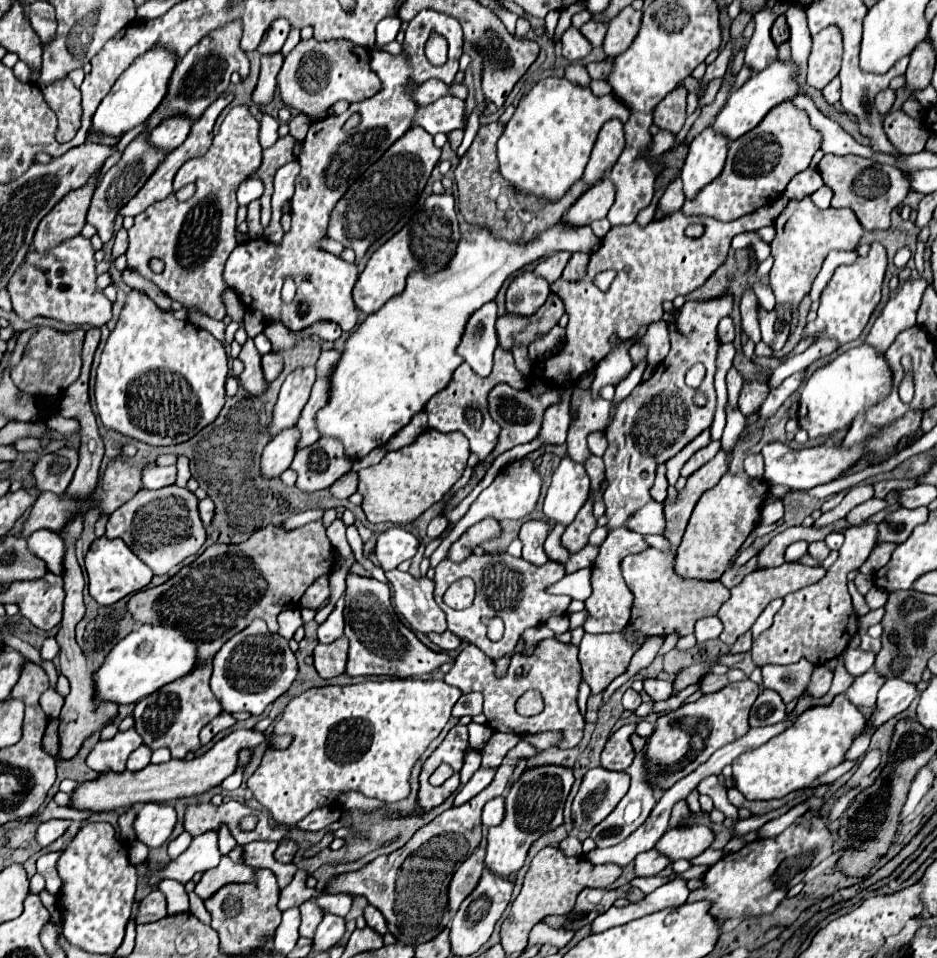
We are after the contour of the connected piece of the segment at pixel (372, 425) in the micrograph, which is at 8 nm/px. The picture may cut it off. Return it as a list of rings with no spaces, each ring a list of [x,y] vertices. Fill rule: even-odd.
[[[562,222],[548,228],[534,242],[528,244],[494,240],[486,228],[464,234],[460,238],[454,258],[444,270],[432,276],[426,276],[422,272],[412,272],[408,276],[402,294],[390,298],[378,312],[366,316],[366,320],[356,330],[350,332],[348,340],[344,342],[344,352],[340,360],[334,364],[330,374],[330,398],[326,406],[316,414],[316,426],[320,438],[338,438],[344,444],[346,456],[352,460],[364,458],[376,446],[384,446],[392,434],[396,434],[402,426],[406,426],[410,418],[416,412],[420,412],[426,406],[426,402],[450,382],[452,372],[462,362],[462,358],[456,354],[456,346],[462,338],[466,320],[484,302],[496,298],[500,286],[510,274],[556,250],[592,254],[598,248],[598,242],[600,238],[594,236],[590,226],[566,228]]]

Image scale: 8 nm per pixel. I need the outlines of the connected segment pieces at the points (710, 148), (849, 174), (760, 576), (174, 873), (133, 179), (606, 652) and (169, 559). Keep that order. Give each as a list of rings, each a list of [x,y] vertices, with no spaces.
[[[710,126],[704,128],[692,140],[688,158],[680,172],[686,198],[694,198],[704,186],[708,186],[722,172],[726,152],[728,152],[728,140],[718,136]]]
[[[824,154],[824,158],[818,164],[818,170],[824,178],[824,184],[828,184],[834,190],[832,206],[852,208],[866,230],[876,230],[876,228],[886,230],[890,226],[890,210],[902,204],[902,200],[910,190],[910,182],[906,182],[906,174],[902,174],[900,168],[878,164],[856,154],[846,154],[846,156]]]
[[[784,562],[782,566],[776,566],[776,568],[758,568],[758,570],[750,572],[748,576],[744,576],[744,580],[738,586],[734,586],[730,590],[732,596],[718,610],[718,618],[724,624],[720,640],[724,644],[732,646],[738,640],[738,636],[742,636],[744,632],[748,632],[752,628],[752,624],[762,614],[762,610],[768,606],[768,602],[772,602],[774,598],[784,598],[786,594],[796,592],[804,586],[810,586],[810,584],[818,582],[824,574],[826,574],[826,568],[806,566],[806,564],[800,564],[800,562]]]
[[[210,830],[210,834],[202,834],[202,836],[194,838],[190,848],[186,852],[182,852],[180,858],[172,860],[162,872],[158,872],[158,874],[152,872],[150,884],[156,884],[164,878],[180,880],[182,884],[186,884],[196,872],[210,870],[210,868],[218,866],[218,862],[220,862],[218,834],[214,834],[214,830]]]
[[[136,138],[132,140],[126,150],[122,152],[122,158],[118,160],[118,164],[114,164],[106,176],[102,178],[102,182],[98,184],[94,196],[92,196],[92,204],[88,210],[88,222],[98,230],[98,236],[102,238],[102,242],[108,242],[114,234],[114,220],[118,216],[118,210],[144,186],[144,182],[150,178],[150,174],[156,170],[156,166],[164,160],[166,154],[152,150],[146,138]]]
[[[624,632],[584,634],[584,638],[582,638],[582,642],[580,642],[579,645],[578,659],[580,664],[582,664],[584,682],[590,684],[592,694],[602,692],[618,674],[622,674],[622,672],[628,668],[634,650],[638,650],[638,646],[626,644],[626,642],[624,642]]]
[[[176,484],[148,490],[142,488],[130,502],[120,506],[106,524],[108,538],[122,538],[128,548],[146,564],[154,574],[166,574],[184,558],[198,554],[206,540],[206,530],[198,512],[198,498],[188,488]]]

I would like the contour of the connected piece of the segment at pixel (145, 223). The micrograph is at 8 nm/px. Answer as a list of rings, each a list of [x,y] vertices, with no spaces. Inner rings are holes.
[[[234,106],[226,114],[210,150],[200,158],[188,160],[176,172],[174,192],[140,212],[134,218],[134,226],[128,230],[128,268],[154,282],[172,300],[184,304],[184,308],[198,306],[216,320],[226,316],[220,294],[226,288],[222,280],[224,264],[236,248],[236,190],[262,160],[258,132],[260,122],[250,116],[248,106]],[[190,182],[196,184],[196,194],[186,202],[176,202],[176,190]],[[152,258],[164,260],[166,268],[162,274],[154,274],[148,268]]]

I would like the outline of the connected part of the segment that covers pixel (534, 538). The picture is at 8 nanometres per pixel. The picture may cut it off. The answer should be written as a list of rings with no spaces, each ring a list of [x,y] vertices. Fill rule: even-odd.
[[[528,520],[528,522],[522,524],[520,540],[524,544],[524,548],[522,548],[522,558],[524,560],[528,560],[534,566],[542,566],[542,564],[548,562],[548,556],[542,548],[544,538],[548,536],[548,532],[550,532],[550,526],[542,520]]]

